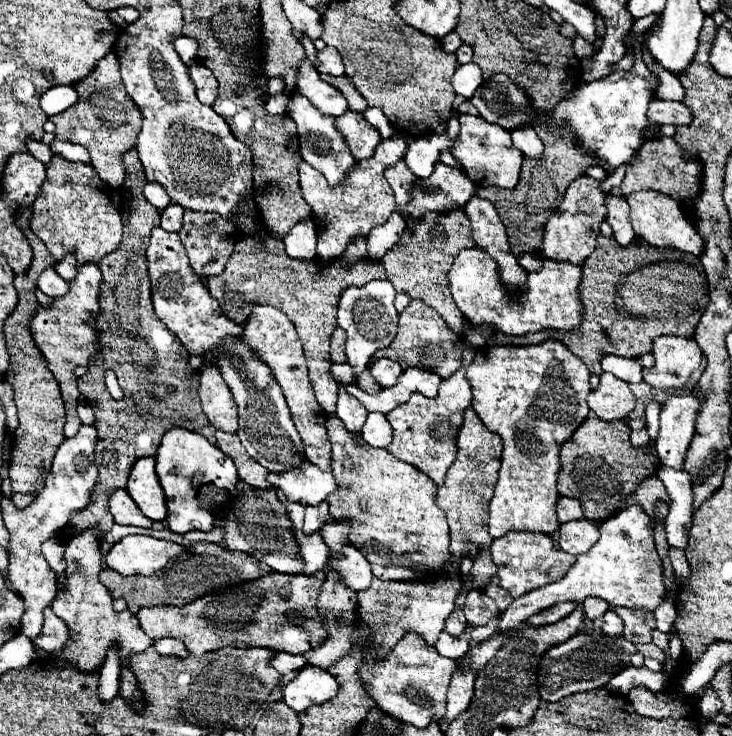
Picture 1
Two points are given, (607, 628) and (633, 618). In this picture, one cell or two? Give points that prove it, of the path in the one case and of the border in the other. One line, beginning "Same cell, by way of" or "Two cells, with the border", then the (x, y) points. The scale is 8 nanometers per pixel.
Two cells, with the border (611, 608), (612, 611), (616, 612), (618, 614), (618, 617), (623, 621), (623, 636)

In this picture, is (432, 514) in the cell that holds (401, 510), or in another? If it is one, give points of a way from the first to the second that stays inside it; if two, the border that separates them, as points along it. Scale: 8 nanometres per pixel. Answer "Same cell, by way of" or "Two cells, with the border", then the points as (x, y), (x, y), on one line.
Same cell, by way of (427, 523)

